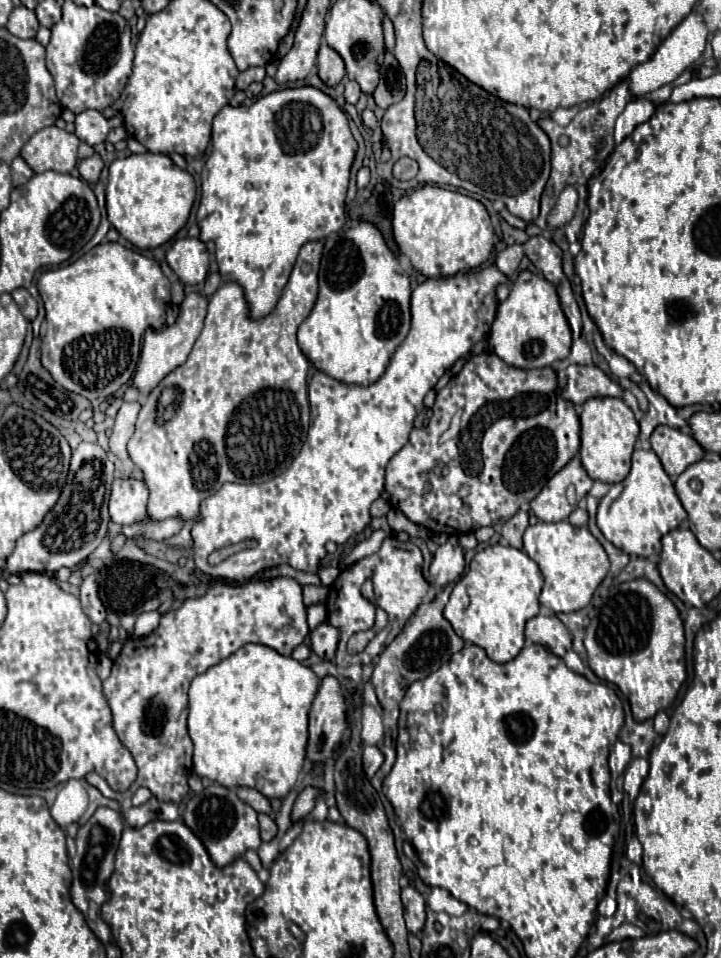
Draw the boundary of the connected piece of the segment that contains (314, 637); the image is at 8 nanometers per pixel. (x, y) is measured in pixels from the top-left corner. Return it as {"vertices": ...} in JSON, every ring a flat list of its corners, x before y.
{"vertices":[[321,622,317,628,311,630,311,650,321,656,323,660,333,660,333,654,337,650,337,628]]}

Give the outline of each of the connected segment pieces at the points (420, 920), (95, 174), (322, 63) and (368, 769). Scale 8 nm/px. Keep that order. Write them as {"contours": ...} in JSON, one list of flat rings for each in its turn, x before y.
{"contours":[[[407,886,401,892,401,900,403,900,403,908,405,908,405,922,409,932,419,932,425,924,425,898,413,888]],[[93,154,91,158,81,160,81,164,79,164,79,174,81,174,81,178,87,180,87,182,91,182,91,184,95,184,95,182,99,180,101,170,103,170,103,160,101,160,97,154]],[[325,42,319,48,317,66,319,66,319,78,327,86,337,86,345,78,345,64,341,62,341,56,333,48,329,48]],[[365,746,363,750,363,770,367,774,367,778,373,778,375,772,381,768,383,764,383,754,377,746]]]}

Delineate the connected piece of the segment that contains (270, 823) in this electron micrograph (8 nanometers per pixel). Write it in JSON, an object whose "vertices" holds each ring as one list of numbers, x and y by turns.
{"vertices":[[259,814,259,824,261,824,261,840,269,842,277,836,277,824,271,816,267,814]]}

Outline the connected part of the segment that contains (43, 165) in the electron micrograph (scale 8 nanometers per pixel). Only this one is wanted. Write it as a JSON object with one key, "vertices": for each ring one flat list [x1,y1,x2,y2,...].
{"vertices":[[49,126,31,136,23,146,21,158,31,166,33,172,71,172,77,164,79,138,57,126]]}

